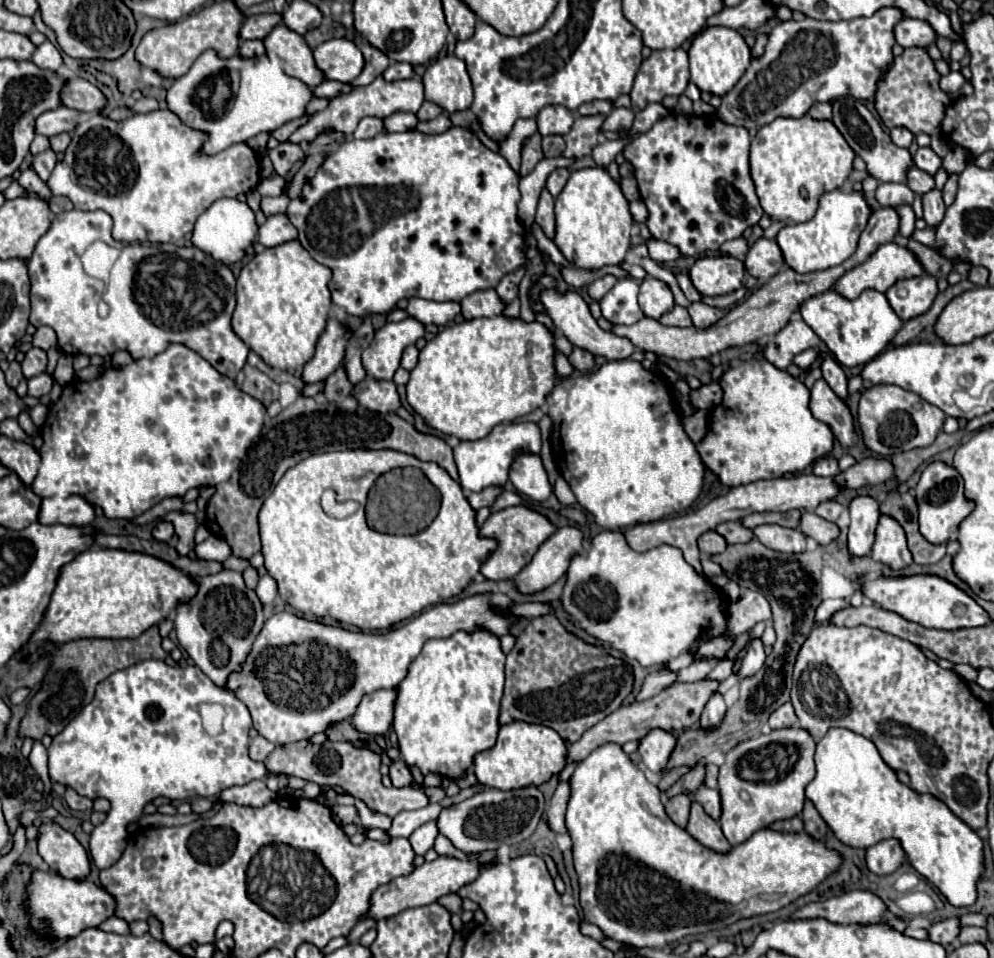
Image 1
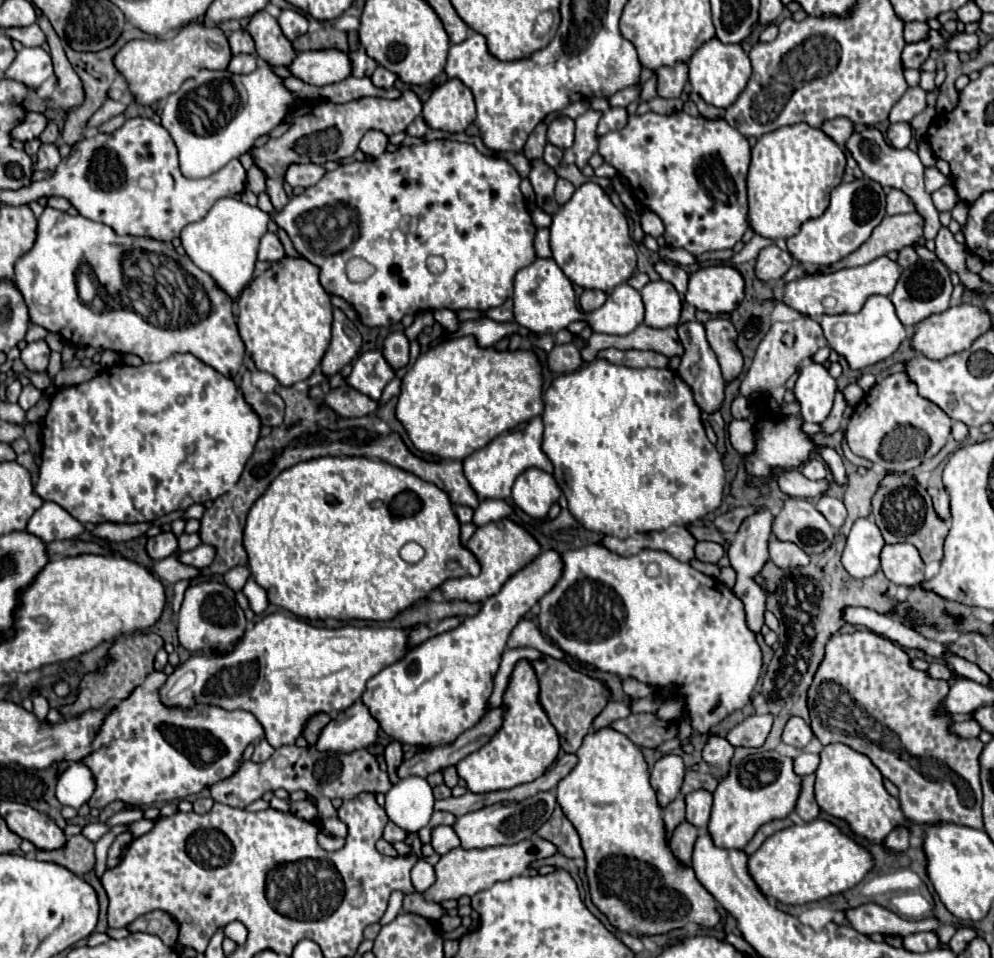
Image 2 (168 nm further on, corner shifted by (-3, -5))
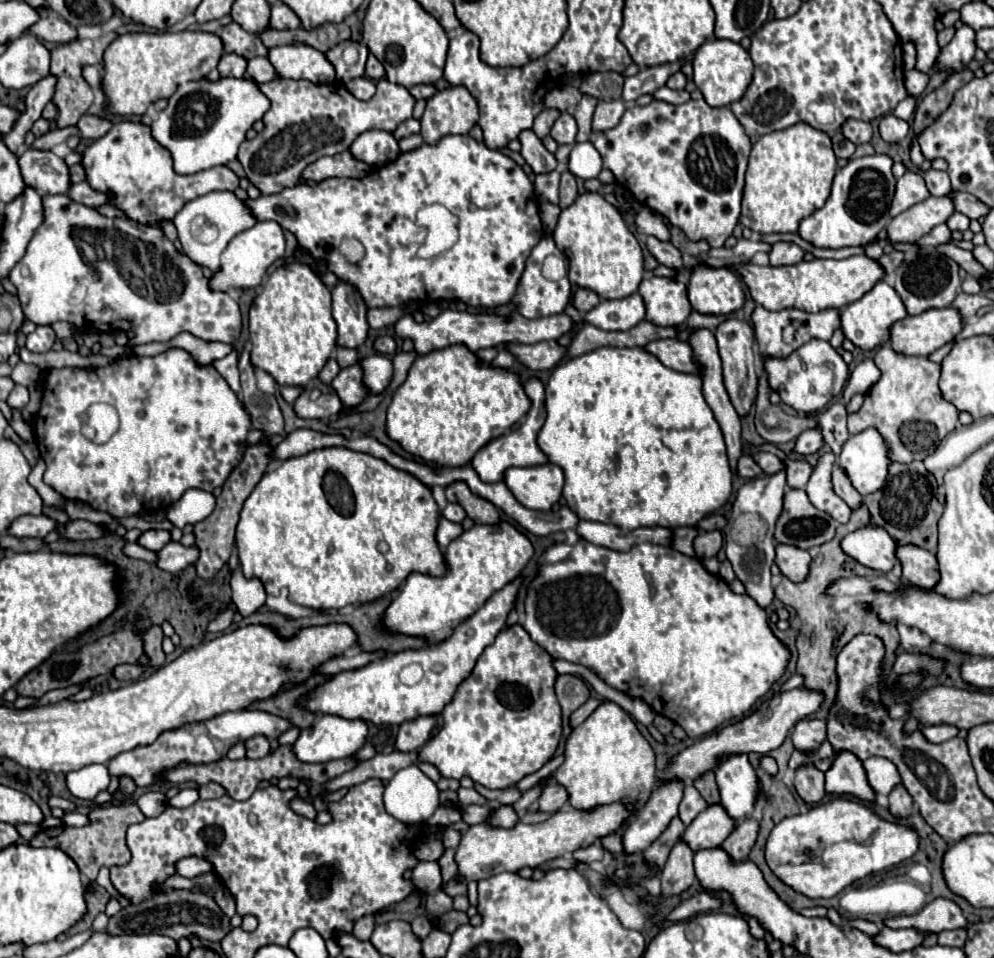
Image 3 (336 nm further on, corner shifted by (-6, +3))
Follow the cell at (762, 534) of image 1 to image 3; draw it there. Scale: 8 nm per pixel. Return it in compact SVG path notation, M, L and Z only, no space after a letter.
M777 544L775 550L777 550L775 564L779 566L779 570L783 572L785 578L789 578L791 582L807 580L809 564L811 564L811 556L807 550L785 546L785 544Z

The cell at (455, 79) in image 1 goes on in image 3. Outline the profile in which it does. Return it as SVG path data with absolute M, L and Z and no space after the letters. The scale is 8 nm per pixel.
M449 86L427 100L421 118L421 136L425 144L437 144L449 134L469 134L477 124L479 110L475 98L463 86Z

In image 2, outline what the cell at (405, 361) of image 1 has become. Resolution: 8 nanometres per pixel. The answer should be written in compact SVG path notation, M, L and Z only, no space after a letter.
M403 331L392 332L384 342L384 356L392 368L400 370L410 362L410 342Z

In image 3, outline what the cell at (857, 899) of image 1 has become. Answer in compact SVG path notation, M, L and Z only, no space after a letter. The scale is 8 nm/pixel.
M935 898L919 914L889 918L885 920L885 924L889 928L917 928L919 932L941 932L967 928L967 918L953 900Z

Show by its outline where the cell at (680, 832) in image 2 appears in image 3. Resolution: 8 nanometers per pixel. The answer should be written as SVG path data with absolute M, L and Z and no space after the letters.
M677 842L671 848L669 860L661 870L661 896L673 894L681 896L693 882L695 882L695 870L693 870L693 850L685 842Z

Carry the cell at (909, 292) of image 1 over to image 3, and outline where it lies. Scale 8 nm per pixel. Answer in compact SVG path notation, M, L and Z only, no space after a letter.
M921 250L917 254L907 256L897 268L895 290L901 296L909 314L921 314L931 308L947 308L957 296L957 288L961 284L959 268L953 260L939 254L937 250Z

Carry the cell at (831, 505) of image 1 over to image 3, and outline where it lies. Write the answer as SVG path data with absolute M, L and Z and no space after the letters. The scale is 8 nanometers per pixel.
M825 452L817 464L813 466L811 478L805 486L805 492L809 496L809 502L821 510L827 512L833 520L845 524L849 522L851 516L851 508L833 492L833 484L831 484L831 470L835 464L835 454L833 452Z

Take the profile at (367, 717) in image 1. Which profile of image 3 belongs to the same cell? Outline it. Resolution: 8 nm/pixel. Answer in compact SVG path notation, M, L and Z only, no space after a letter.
M325 714L313 726L303 728L293 742L293 754L301 762L331 762L355 754L367 738L367 724L363 720L345 720L341 716Z

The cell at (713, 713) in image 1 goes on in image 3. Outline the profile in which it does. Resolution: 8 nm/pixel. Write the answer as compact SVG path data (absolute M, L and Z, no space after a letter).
M747 754L723 760L715 770L715 776L721 792L721 806L735 822L751 816L757 802L765 798L763 782L751 766Z

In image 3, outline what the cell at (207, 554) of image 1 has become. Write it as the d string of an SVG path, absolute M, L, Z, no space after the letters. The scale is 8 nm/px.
M169 542L161 552L157 552L157 566L167 572L181 572L185 566L197 562L197 548L195 546L181 546L179 542Z

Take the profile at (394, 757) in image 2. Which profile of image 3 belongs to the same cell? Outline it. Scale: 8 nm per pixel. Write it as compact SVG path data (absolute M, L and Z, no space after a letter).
M417 716L413 720L403 722L398 730L395 748L401 752L419 750L429 740L437 722L439 722L439 716Z

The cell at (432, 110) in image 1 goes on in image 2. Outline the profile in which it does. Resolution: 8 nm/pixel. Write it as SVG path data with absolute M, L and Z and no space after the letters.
M418 116L418 120L414 120L408 128L406 128L406 134L410 134L410 136L424 136L428 132L428 124L426 124L426 120L422 118L422 116Z

